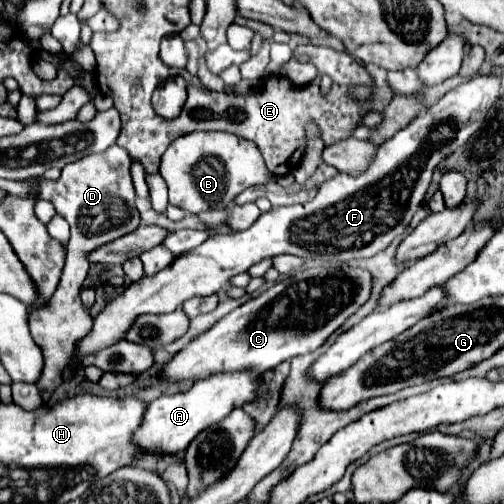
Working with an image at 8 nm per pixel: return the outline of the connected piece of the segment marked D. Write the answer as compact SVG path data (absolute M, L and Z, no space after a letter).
M112 146L100 154L90 154L64 166L58 180L40 178L40 198L50 200L56 212L70 224L70 242L66 244L66 264L52 300L30 314L30 334L42 348L44 368L36 382L40 390L54 392L64 380L62 374L76 356L78 342L92 330L92 316L80 302L80 288L88 276L88 254L112 240L118 240L140 226L140 214L134 206L134 186L130 178L130 154Z

